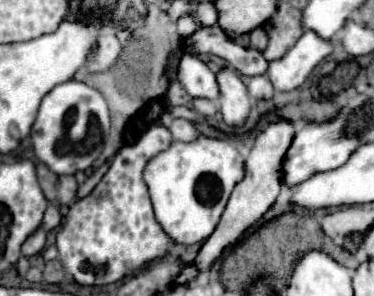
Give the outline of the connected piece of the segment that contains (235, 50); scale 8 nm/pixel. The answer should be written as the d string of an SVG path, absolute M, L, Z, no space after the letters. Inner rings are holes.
M219 25L201 27L197 33L185 39L187 51L211 53L225 59L241 75L263 75L267 73L267 61L255 47L243 47L231 39Z

